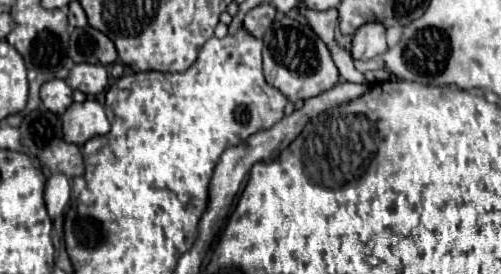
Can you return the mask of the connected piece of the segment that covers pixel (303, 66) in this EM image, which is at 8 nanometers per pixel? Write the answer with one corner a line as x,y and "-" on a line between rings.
280,16
274,20
270,32
264,36
264,78
274,88
278,88
288,100
306,100
332,86
336,86
340,74
334,66
326,44
306,26
290,16

